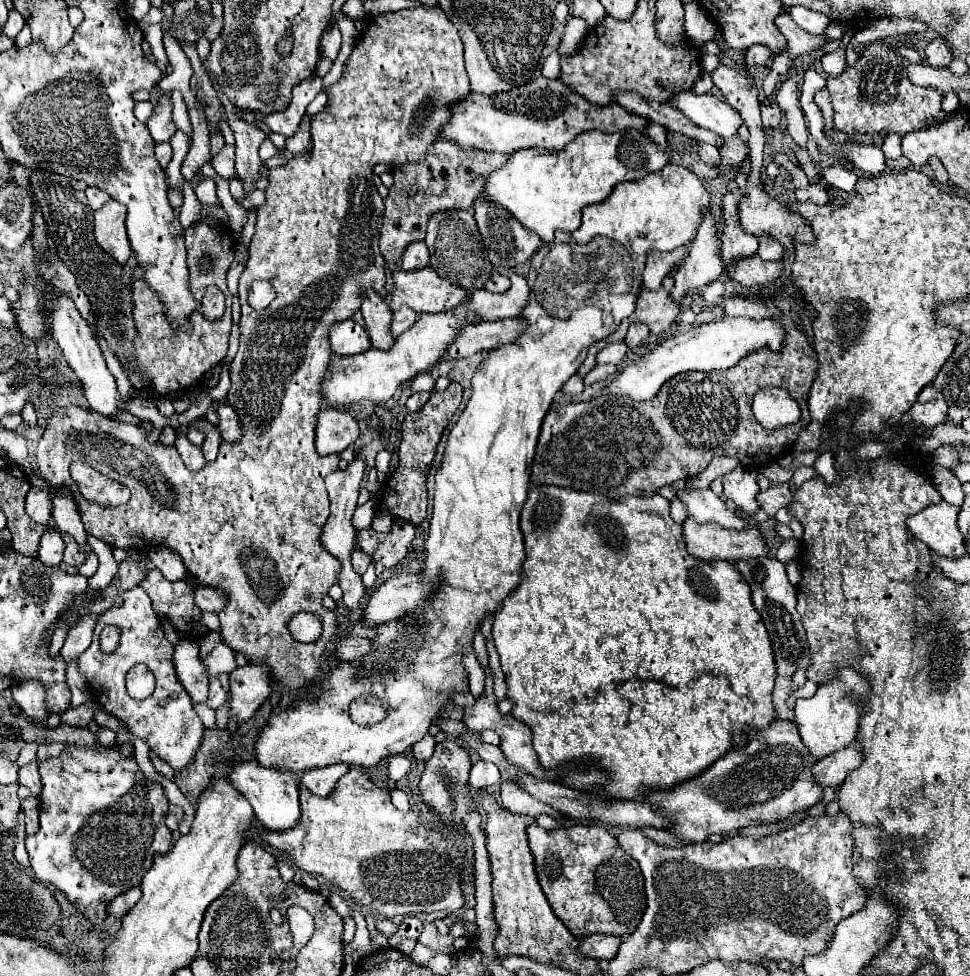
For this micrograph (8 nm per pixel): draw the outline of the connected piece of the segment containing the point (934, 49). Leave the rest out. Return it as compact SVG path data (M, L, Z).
M936 38L930 44L926 44L926 48L924 48L924 62L926 64L930 64L934 68L948 68L952 60L954 60L952 50L948 48L948 44L942 38Z

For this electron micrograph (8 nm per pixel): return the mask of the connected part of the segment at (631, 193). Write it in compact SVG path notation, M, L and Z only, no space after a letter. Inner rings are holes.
M666 164L662 170L658 172L652 172L640 180L628 180L628 182L620 182L614 186L612 194L608 196L608 200L604 200L604 204L598 204L598 206L586 206L582 210L582 224L578 230L574 232L556 232L556 238L552 244L542 244L540 250L532 256L530 260L530 274L528 274L528 286L530 286L530 302L528 306L524 308L522 316L530 322L530 326L526 328L526 332L512 344L500 344L498 348L490 350L488 352L488 358L480 362L480 368L478 372L474 374L472 378L472 396L464 408L464 412L460 414L460 418L456 420L456 424L450 428L450 434L448 434L448 442L446 442L446 448L444 448L444 456L442 456L442 464L436 472L436 488L434 488L434 508L432 508L432 520L430 520L430 532L428 532L428 540L424 544L426 548L426 560L424 560L424 572L428 572L428 576L440 576L440 588L436 588L436 596L434 600L430 600L430 612L428 612L428 604L424 604L424 616L428 616L428 620L432 620L432 632L428 632L428 636L424 636L424 644L420 644L420 648L416 648L416 652L412 652L412 656L408 656L408 664L404 664L404 672L360 672L360 666L356 668L356 664L348 664L348 662L340 662L338 668L332 668L322 684L320 684L320 696L318 698L310 698L310 700L300 700L298 706L282 712L280 716L274 716L270 720L270 724L264 728L264 732L260 734L258 742L256 742L256 760L260 766L272 766L276 770L294 770L294 772L304 772L304 770L312 770L312 768L324 768L324 766L332 766L332 764L338 764L338 762L344 762L344 764L350 764L350 766L362 766L362 768L370 768L370 766L376 766L382 758L390 756L390 754L402 754L406 752L412 744L416 744L418 740L422 740L428 732L428 726L432 724L432 720L444 710L444 704L450 700L450 694L454 690L464 690L468 688L468 682L466 682L466 670L462 666L462 648L466 644L472 642L472 634L474 630L480 626L482 618L486 612L494 614L494 610L498 608L498 604L502 604L502 600L518 586L520 582L520 568L522 568L522 562L524 562L524 540L522 540L522 532L518 528L518 522L520 522L520 512L522 512L522 506L526 502L528 495L528 482L530 482L531 465L535 456L536 445L538 442L538 434L540 434L540 426L542 426L542 420L552 404L552 398L554 394L564 386L564 382L580 368L580 364L584 362L584 356L588 352L588 348L598 342L598 340L604 340L606 336L610 336L612 332L618 330L620 322L624 318L628 318L634 308L636 308L636 298L640 294L640 288L642 288L642 270L644 270L644 260L646 260L646 252L648 250L660 250L660 252L670 252L678 246L686 246L690 244L696 234L698 234L698 228L704 220L704 212L708 210L710 206L710 194L708 190L704 188L704 184L700 182L700 178L684 168L684 166L678 166L678 164ZM588 306L594 306L594 308L600 308L602 310L602 318L574 318L574 312L580 310L580 308L588 308ZM368 692L372 696L378 696L378 698L384 698L384 702L388 704L388 714L382 722L374 724L374 726L360 726L356 722L350 720L350 714L348 714L348 706L350 702L354 700L366 700L368 698Z

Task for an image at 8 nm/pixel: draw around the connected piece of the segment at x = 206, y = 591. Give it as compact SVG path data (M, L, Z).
M198 586L194 592L194 602L200 610L210 610L218 612L224 606L224 594L222 592L212 592L210 588Z

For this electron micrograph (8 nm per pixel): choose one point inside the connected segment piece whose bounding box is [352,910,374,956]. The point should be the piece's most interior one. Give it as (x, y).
(361, 942)

